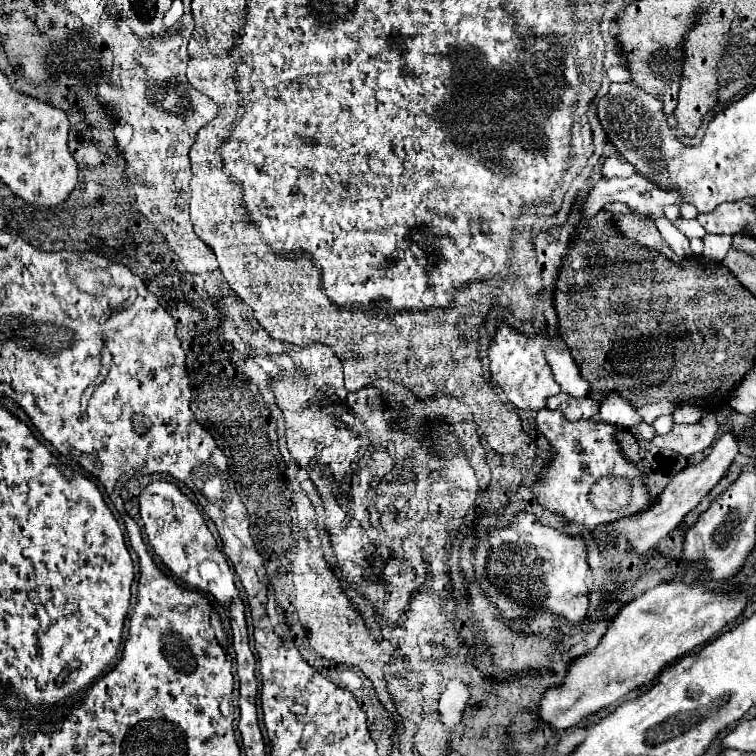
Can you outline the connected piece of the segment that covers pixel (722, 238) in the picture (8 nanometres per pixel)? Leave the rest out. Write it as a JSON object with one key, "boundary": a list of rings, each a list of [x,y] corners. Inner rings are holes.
{"boundary":[[[707,235],[703,255],[711,261],[721,261],[733,245],[733,235]]]}

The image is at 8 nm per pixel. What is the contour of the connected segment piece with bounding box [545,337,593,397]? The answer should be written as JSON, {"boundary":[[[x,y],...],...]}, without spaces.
{"boundary":[[[547,337],[547,351],[545,357],[553,369],[555,381],[561,385],[561,391],[569,393],[571,397],[589,397],[591,395],[591,385],[587,385],[587,381],[581,377],[577,363],[573,361],[573,357],[569,355],[569,349],[559,351],[555,341],[551,337]]]}

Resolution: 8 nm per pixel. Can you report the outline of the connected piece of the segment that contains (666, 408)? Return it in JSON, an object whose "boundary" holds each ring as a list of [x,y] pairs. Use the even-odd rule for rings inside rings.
{"boundary":[[[661,401],[661,403],[653,403],[653,405],[643,405],[643,407],[639,409],[639,413],[641,413],[643,421],[651,425],[657,417],[667,415],[667,413],[673,413],[675,409],[677,409],[675,403],[671,403],[671,401]]]}

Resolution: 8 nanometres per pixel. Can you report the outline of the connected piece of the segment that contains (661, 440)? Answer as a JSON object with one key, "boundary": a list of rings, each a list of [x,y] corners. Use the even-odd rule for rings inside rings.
{"boundary":[[[703,413],[701,421],[693,425],[673,425],[671,433],[655,437],[653,445],[663,449],[673,449],[683,457],[691,457],[711,447],[715,433],[717,433],[715,413]]]}

